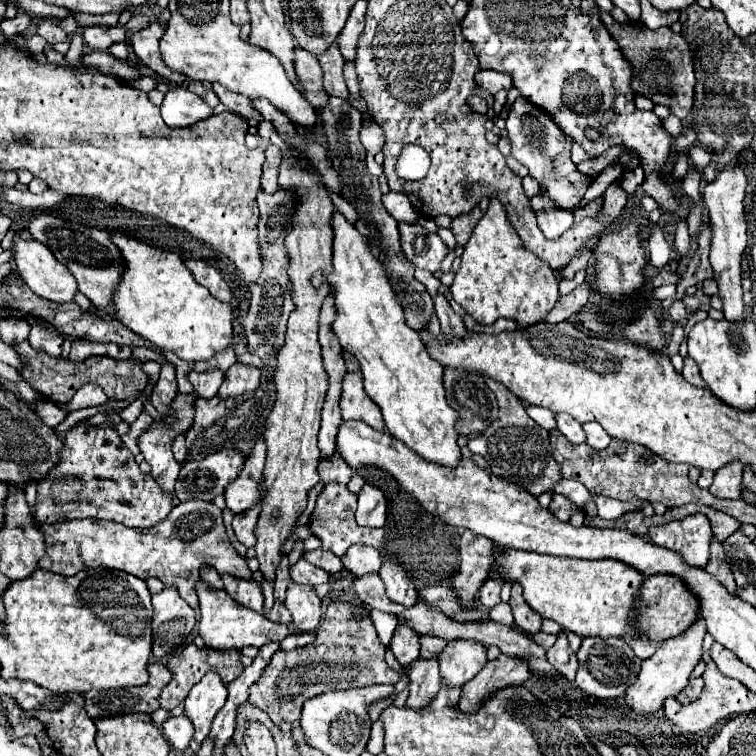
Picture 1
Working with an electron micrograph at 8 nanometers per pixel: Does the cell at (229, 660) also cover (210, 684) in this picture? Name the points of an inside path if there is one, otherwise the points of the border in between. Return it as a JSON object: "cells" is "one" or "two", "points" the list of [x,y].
{"cells":"two","points":[[183,702],[187,698],[191,687],[198,683],[203,678],[203,675],[208,672],[215,672],[219,675],[223,685],[228,688]]}

